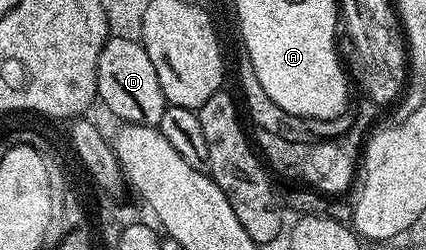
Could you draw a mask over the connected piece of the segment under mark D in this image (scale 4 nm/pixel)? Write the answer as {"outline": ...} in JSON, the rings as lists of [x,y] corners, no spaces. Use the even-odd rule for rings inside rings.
{"outline":[[[107,38],[98,62],[98,99],[123,124],[139,123],[157,127],[164,109],[168,106],[156,77],[156,65],[148,58],[142,44],[136,40]]]}

